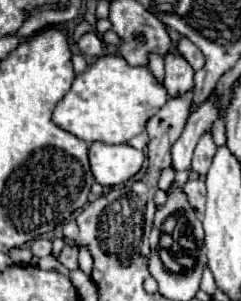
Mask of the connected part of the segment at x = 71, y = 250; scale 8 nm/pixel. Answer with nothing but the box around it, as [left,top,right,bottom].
[59,242,79,270]

